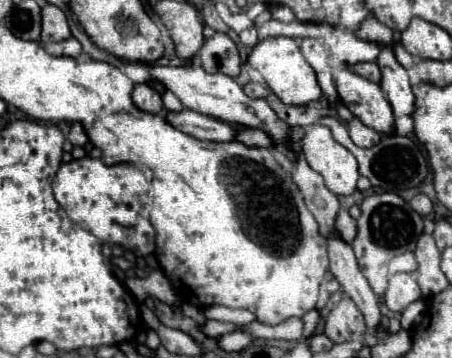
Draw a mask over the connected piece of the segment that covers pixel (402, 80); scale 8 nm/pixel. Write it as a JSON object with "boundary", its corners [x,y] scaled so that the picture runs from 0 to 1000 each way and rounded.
{"boundary":[[[883,92],[869,98],[869,120],[843,137],[843,154],[834,159],[834,182],[843,193],[843,254],[861,277],[869,310],[878,327],[909,321],[914,316],[914,260],[905,237],[900,198],[887,187],[887,176],[874,165],[869,126],[883,115]]]}

